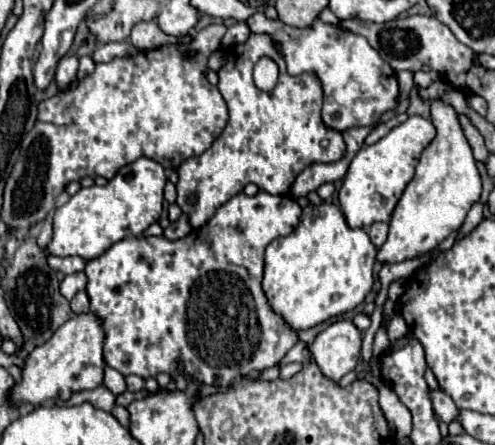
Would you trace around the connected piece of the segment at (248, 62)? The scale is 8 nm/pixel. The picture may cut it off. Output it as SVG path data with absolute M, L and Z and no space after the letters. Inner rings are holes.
M252 34L244 44L238 44L226 52L226 62L218 70L218 90L222 92L228 104L228 112L230 112L228 126L204 154L186 158L182 166L178 168L176 202L182 208L182 212L190 216L190 224L194 228L204 226L222 204L226 204L232 196L240 194L244 186L250 182L254 182L262 192L268 192L268 194L288 194L292 182L306 166L316 164L316 162L336 162L344 156L346 144L342 140L342 134L338 130L324 126L322 118L318 118L318 110L322 108L322 86L318 78L314 74L290 76L286 72L284 56L280 54L280 50L276 50L276 46L272 46L272 38L268 38L268 34ZM262 56L272 58L280 66L280 78L272 92L258 90L252 80L252 68ZM322 140L328 140L328 146L322 146L320 144ZM192 194L196 196L194 204L190 202Z

